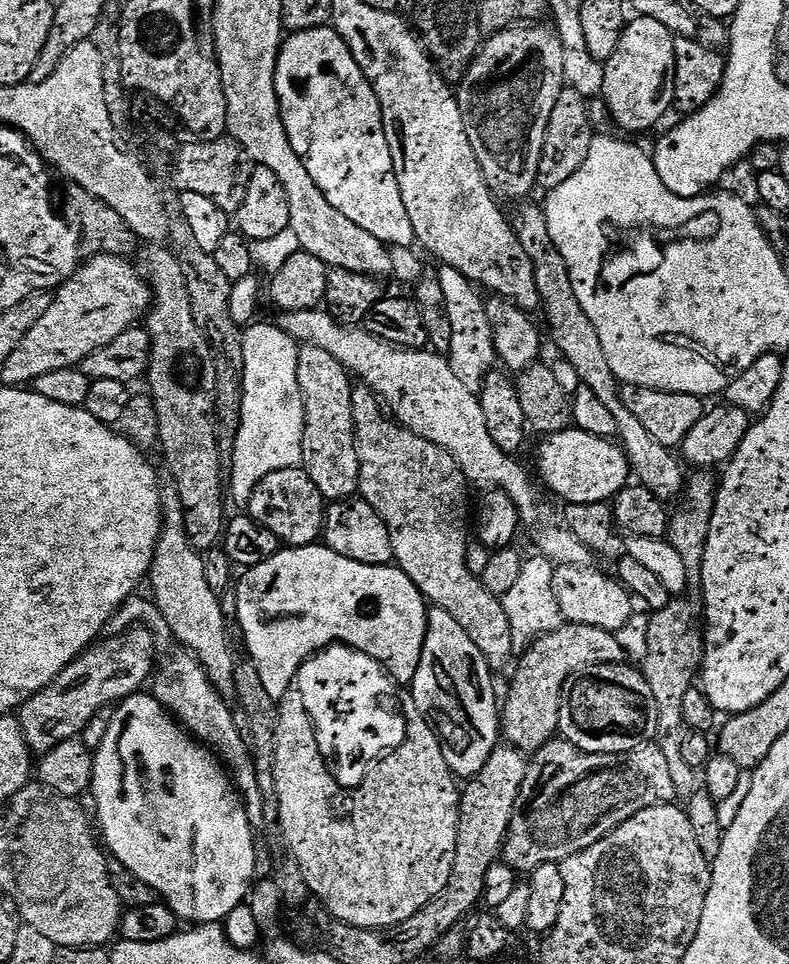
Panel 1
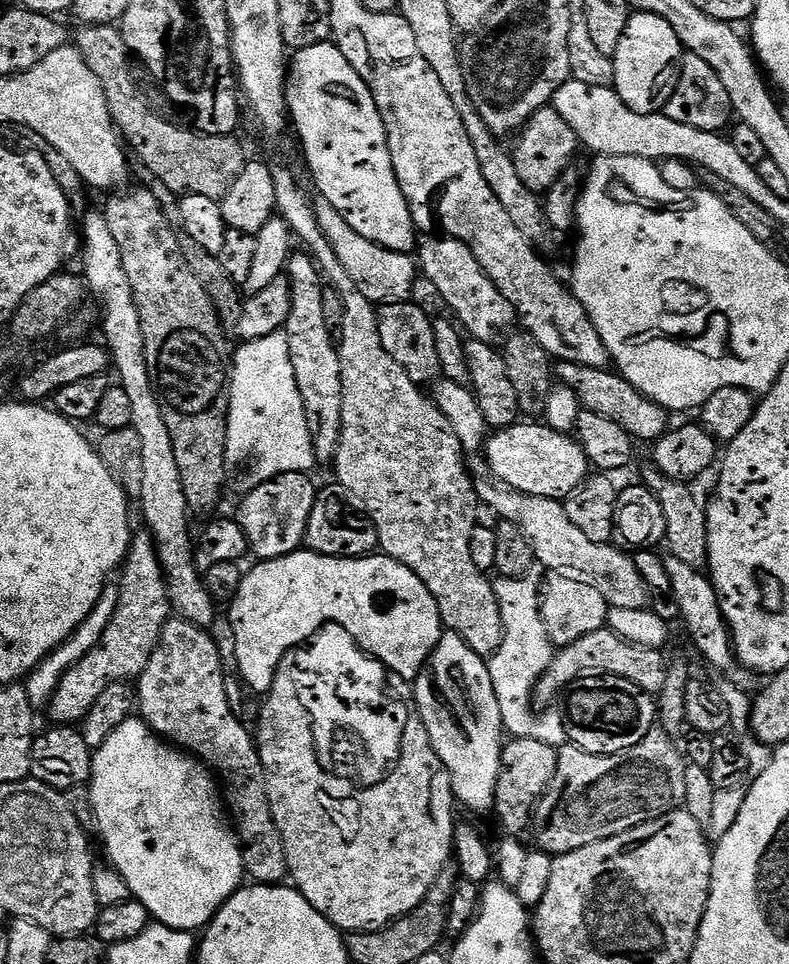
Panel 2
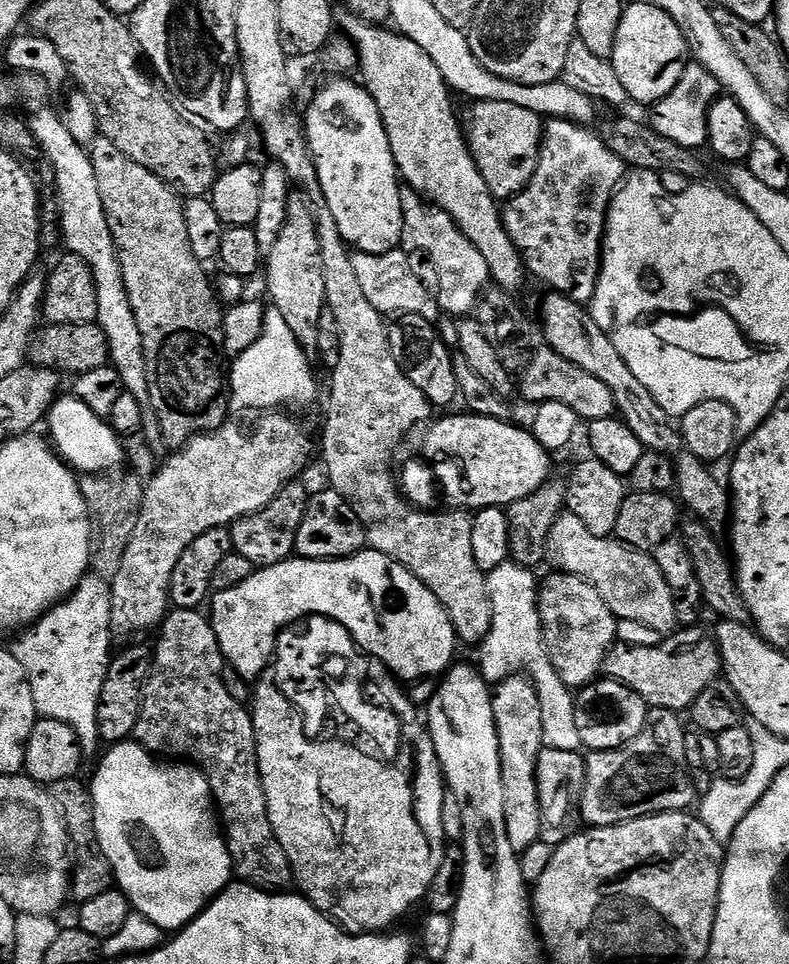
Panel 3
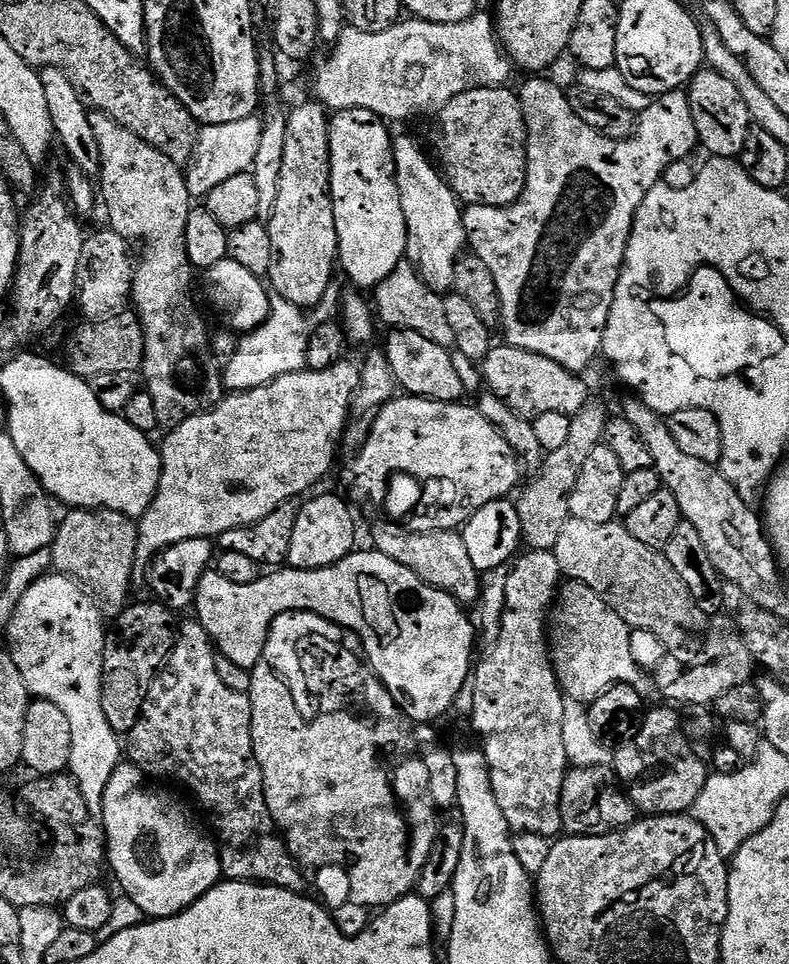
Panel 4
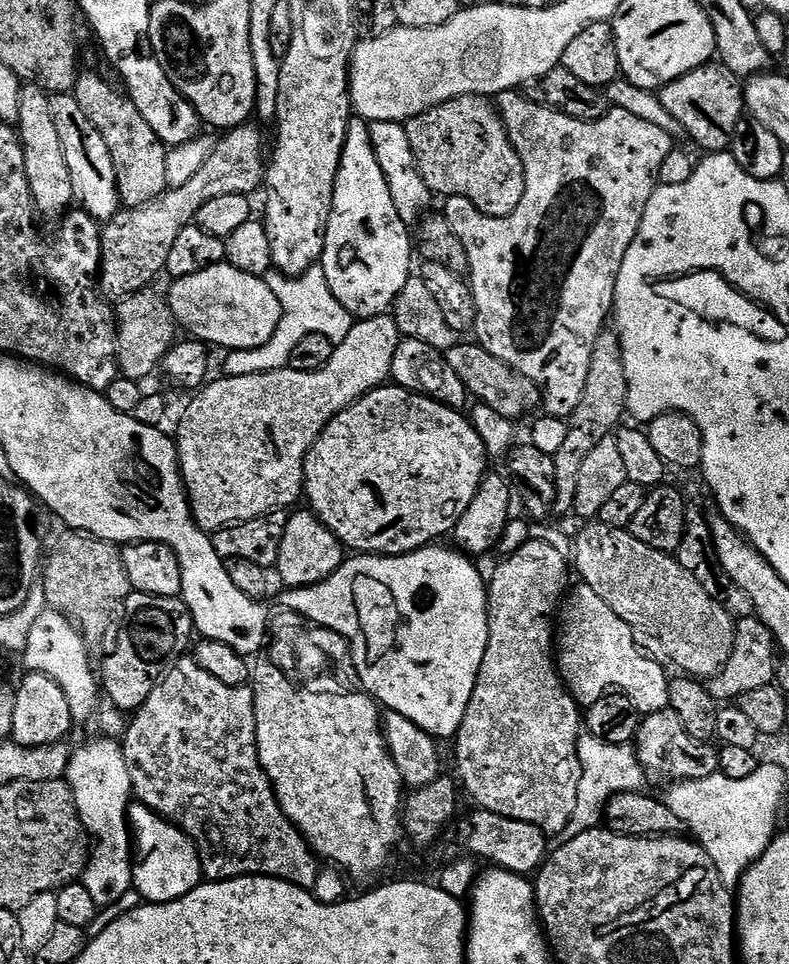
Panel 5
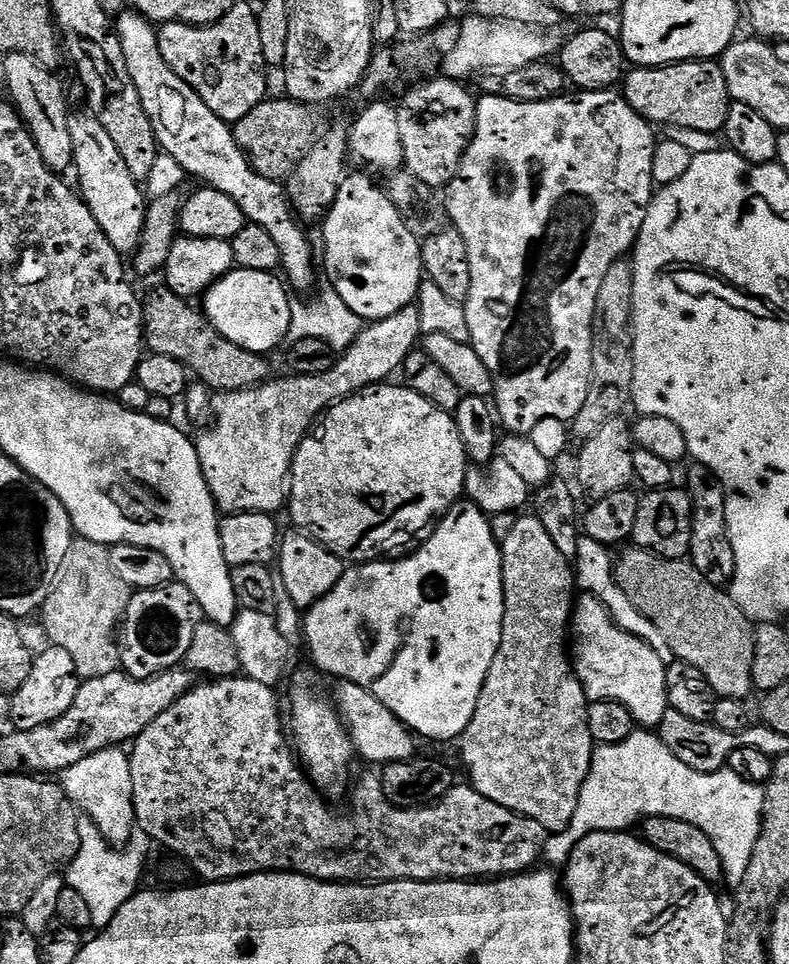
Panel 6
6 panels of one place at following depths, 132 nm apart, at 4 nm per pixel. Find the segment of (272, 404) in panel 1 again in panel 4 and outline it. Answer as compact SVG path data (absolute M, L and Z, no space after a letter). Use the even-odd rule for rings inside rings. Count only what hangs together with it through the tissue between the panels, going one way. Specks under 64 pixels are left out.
M273 295L268 302L268 317L253 332L247 333L237 343L234 358L223 365L224 386L229 393L245 392L251 388L262 386L266 382L274 382L274 378L282 378L282 374L301 371L306 365L306 346L310 323L305 309L286 302L286 298Z

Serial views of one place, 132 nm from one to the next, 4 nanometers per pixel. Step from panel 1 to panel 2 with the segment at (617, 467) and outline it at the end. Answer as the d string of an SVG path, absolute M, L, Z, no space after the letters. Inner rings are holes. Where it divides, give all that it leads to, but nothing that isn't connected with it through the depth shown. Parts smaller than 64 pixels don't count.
M517 422L509 426L508 428L502 428L493 431L486 440L486 453L488 452L488 468L493 477L497 480L501 480L506 486L510 486L514 490L518 490L522 494L530 494L531 496L541 496L542 498L550 498L551 500L559 500L561 502L568 499L570 494L574 494L584 484L584 481L588 479L590 475L590 465L586 454L582 450L580 441L573 438L571 435L563 432L556 432L554 429L549 428L547 424L543 422Z

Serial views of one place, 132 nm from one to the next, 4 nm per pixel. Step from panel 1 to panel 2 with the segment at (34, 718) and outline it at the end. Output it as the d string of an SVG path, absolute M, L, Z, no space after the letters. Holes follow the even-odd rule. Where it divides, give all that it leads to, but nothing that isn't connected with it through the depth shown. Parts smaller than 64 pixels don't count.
M147 530L137 531L132 537L127 557L119 569L120 597L117 610L102 635L101 641L78 663L70 666L57 684L56 692L46 707L46 714L56 726L76 726L86 718L90 706L109 686L135 681L146 670L150 654L160 641L160 631L170 619L172 603L168 600L168 587L164 571Z

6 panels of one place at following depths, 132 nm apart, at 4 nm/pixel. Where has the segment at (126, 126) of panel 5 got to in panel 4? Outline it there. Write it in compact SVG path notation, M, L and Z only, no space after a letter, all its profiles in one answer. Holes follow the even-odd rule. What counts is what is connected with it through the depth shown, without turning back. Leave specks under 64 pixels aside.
M89 111L88 121L94 130L100 155L98 196L102 208L108 211L111 231L123 240L144 240L144 249L138 252L138 263L132 274L131 307L140 320L144 331L144 376L143 387L154 400L159 427L164 430L176 428L183 420L207 412L213 404L224 399L226 389L221 365L212 354L210 327L204 321L196 300L192 297L194 269L186 254L186 218L194 204L194 197L186 186L185 169L170 162L162 150L154 150L150 142L142 142L138 134L126 130L114 118L101 112Z

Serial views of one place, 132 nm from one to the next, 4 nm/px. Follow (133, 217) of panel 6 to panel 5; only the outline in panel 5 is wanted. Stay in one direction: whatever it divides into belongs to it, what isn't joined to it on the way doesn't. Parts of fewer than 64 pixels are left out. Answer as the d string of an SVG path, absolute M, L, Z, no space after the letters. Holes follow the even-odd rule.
M53 95L52 109L54 126L58 126L58 138L62 138L62 150L66 154L66 166L70 166L70 182L74 182L75 203L98 222L113 220L122 205L110 146L106 146L102 134L94 130L94 122L86 118L86 110L78 106L75 95Z

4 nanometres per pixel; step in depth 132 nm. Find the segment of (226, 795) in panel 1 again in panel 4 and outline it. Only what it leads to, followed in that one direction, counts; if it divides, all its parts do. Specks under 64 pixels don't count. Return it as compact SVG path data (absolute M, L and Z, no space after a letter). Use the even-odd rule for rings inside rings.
M121 762L114 770L102 811L106 862L124 887L123 895L138 902L145 917L177 916L221 883L220 850L215 839L200 833L182 801L147 783L141 768L131 762Z

